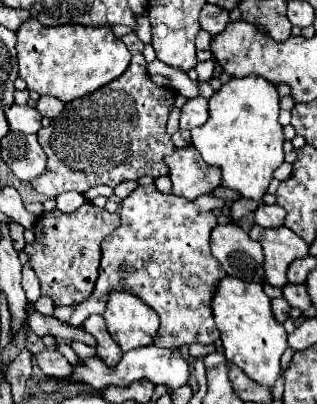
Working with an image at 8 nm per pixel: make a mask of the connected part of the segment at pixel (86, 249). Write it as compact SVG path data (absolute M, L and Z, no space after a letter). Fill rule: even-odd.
M85 201L73 213L53 209L39 215L33 227L35 243L27 245L23 251L27 253L29 263L41 281L43 295L51 297L55 305L77 305L87 299L97 281L101 243L111 231L115 231L115 227L119 227L119 215L109 213L91 201Z

